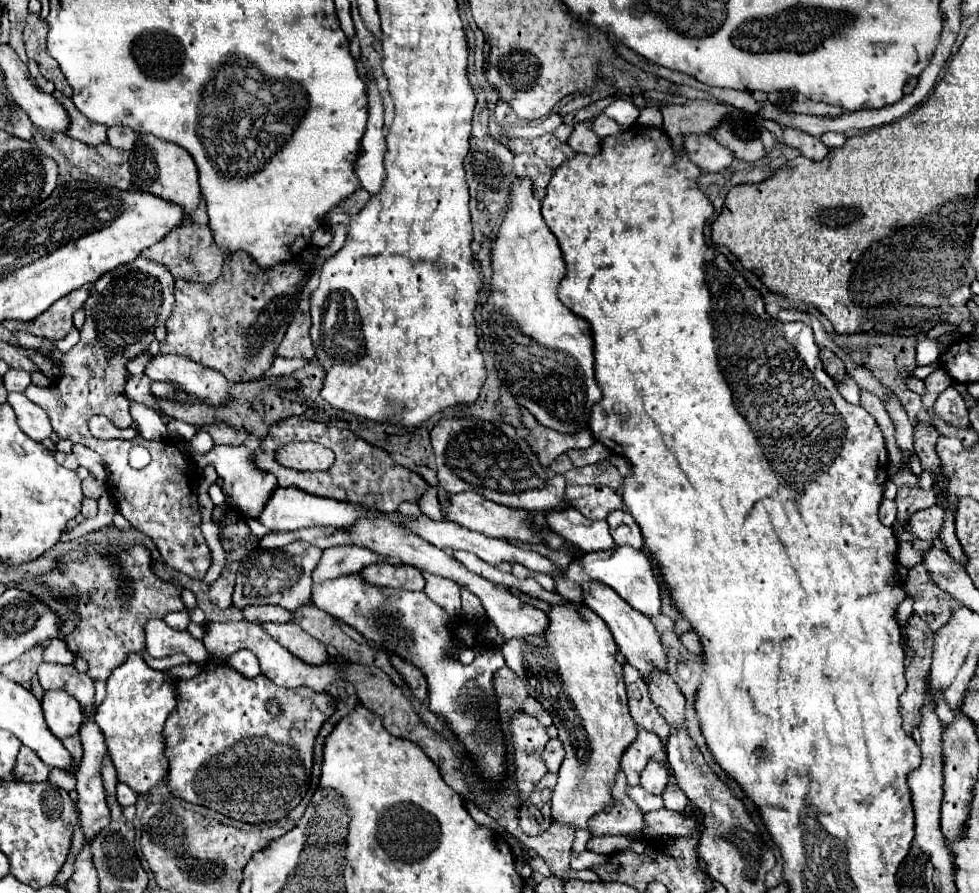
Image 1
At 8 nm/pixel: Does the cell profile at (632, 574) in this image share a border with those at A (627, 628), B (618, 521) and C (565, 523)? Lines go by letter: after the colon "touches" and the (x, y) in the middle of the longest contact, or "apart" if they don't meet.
A: touches (618, 595)
B: touches (630, 545)
C: touches (600, 550)

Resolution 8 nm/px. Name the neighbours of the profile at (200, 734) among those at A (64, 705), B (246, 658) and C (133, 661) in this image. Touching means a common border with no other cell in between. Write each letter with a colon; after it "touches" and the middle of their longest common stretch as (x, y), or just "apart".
A: apart
B: touches (241, 673)
C: touches (163, 729)

